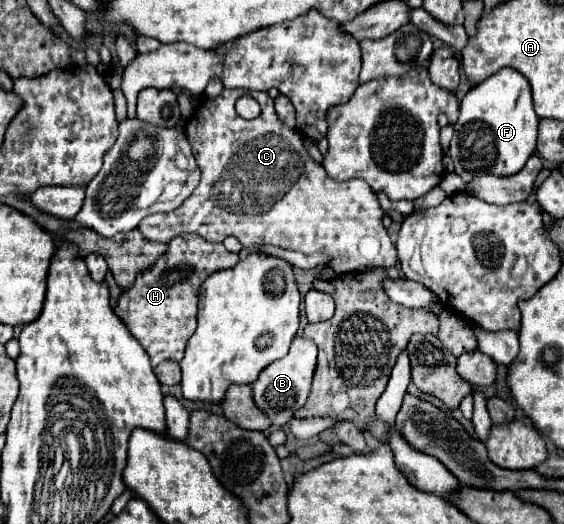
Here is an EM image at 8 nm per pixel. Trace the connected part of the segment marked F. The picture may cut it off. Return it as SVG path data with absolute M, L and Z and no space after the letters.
M504 67L482 83L474 85L460 103L460 117L454 125L450 157L454 171L464 183L476 175L512 175L524 167L534 153L538 135L538 117L532 105L528 79L516 69Z

